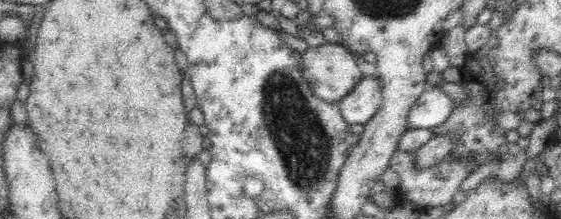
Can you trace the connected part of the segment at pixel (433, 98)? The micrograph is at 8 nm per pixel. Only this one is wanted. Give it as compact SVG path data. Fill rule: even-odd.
M428 87L411 106L406 127L427 130L437 127L447 119L453 104L454 101L445 92L436 87Z

